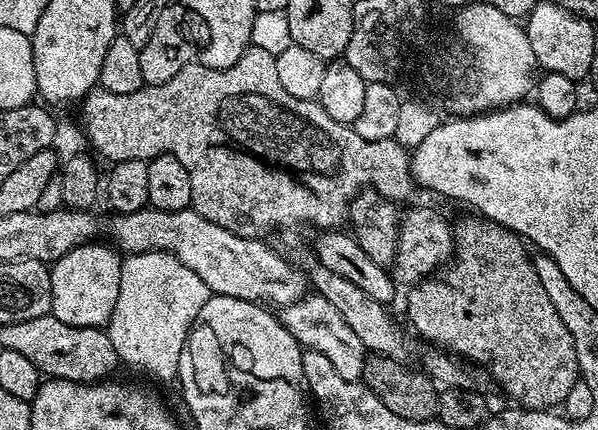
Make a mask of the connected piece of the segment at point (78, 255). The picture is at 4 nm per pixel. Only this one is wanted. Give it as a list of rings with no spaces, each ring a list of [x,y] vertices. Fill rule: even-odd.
[[[98,243],[81,244],[80,247],[65,252],[61,258],[53,261],[50,268],[51,309],[56,310],[64,322],[81,328],[102,328],[109,325],[116,298],[120,294],[123,257],[113,247],[105,248]]]

